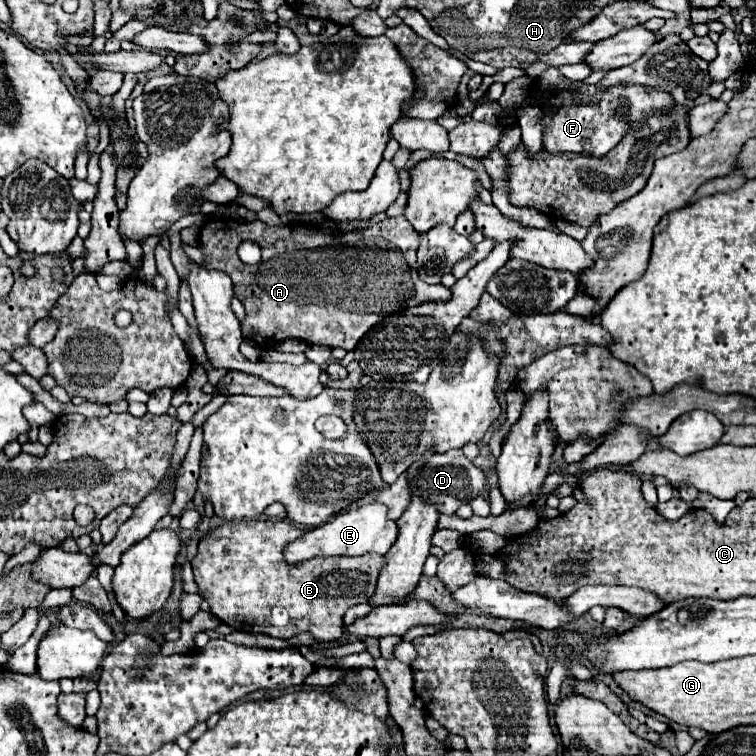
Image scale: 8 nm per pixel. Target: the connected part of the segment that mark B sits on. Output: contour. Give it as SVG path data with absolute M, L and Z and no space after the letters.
M240 520L224 522L216 530L210 530L198 544L198 554L192 558L192 570L202 598L210 604L210 612L234 630L268 634L274 638L292 638L302 632L312 634L316 640L336 640L344 634L342 616L350 606L366 602L374 590L380 570L384 568L384 556L332 556L314 558L306 564L286 564L284 548L302 536L302 528L288 520Z

